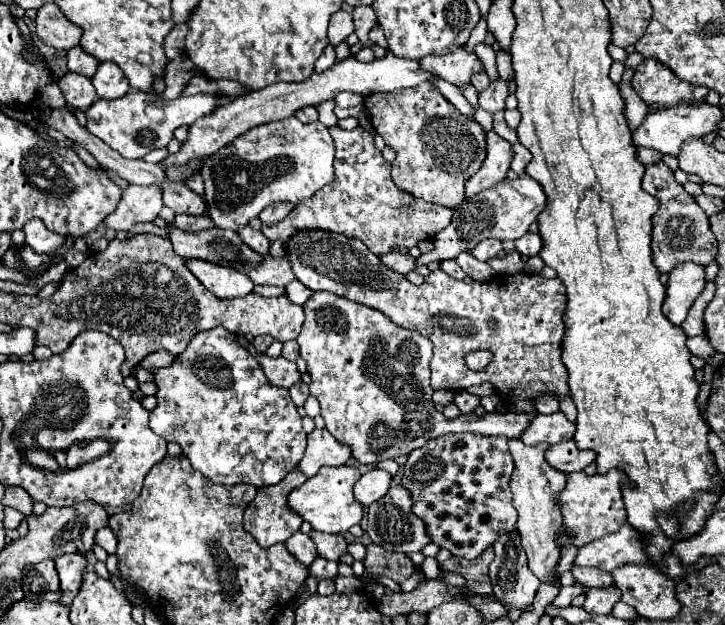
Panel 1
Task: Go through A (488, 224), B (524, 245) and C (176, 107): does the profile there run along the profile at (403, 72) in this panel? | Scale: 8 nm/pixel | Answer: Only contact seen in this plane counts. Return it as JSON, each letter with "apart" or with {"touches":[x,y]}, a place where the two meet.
{"A":"apart","B":"apart","C":{"touches":[203,116]}}

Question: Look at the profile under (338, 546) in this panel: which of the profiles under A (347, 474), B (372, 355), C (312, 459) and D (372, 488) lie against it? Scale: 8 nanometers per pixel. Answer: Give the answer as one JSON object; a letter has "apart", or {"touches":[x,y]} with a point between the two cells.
{"A":{"touches":[326,532]},"B":"apart","C":"apart","D":"apart"}

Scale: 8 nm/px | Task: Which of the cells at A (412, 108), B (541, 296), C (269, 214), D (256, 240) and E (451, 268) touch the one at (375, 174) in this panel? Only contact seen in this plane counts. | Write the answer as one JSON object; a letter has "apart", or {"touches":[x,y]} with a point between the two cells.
{"A":{"touches":[415,196]},"B":{"touches":[340,234]},"C":{"touches":[281,218]},"D":{"touches":[264,235]},"E":"apart"}

